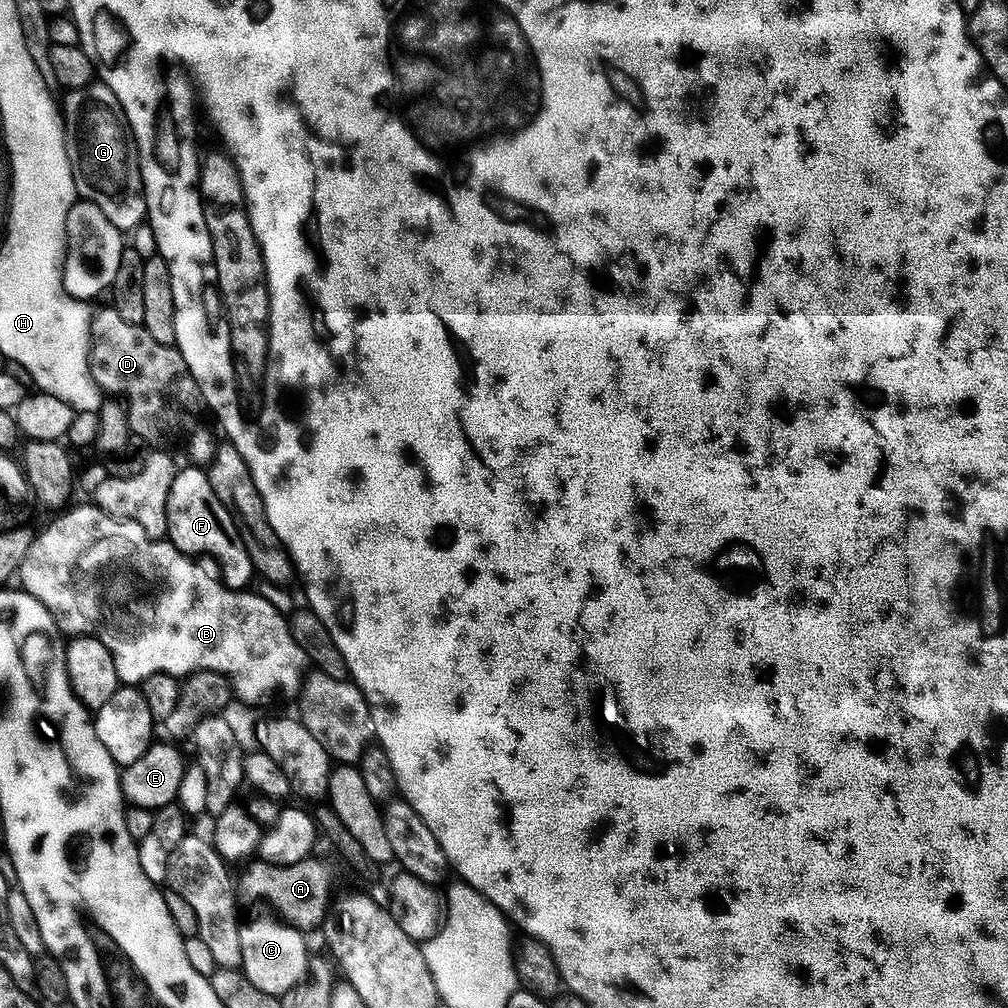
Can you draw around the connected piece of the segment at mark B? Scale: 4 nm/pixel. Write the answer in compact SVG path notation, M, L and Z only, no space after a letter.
M87 503L62 513L57 520L50 521L41 532L33 535L30 550L20 563L19 587L42 602L48 584L44 578L44 564L62 564L64 550L68 552L68 548L84 542L84 536L116 534L122 532L122 528L132 528L132 652L120 652L120 642L118 646L106 646L114 658L121 685L140 686L144 680L159 672L177 678L187 678L193 672L222 672L232 681L233 693L245 704L261 706L274 699L276 691L292 697L300 692L306 679L306 657L290 634L286 616L266 597L255 596L252 590L227 588L202 565L195 564L200 562L180 552L167 539L150 537L138 522L119 520L97 508L95 503Z

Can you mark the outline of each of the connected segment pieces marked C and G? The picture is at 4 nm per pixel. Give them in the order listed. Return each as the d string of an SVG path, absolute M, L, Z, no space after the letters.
M260 916L249 924L240 924L238 967L258 990L270 996L282 997L308 974L310 949L308 950L308 944L304 941L305 933L301 929L293 928L283 919L272 916Z
M93 82L85 88L69 88L63 95L62 123L68 161L72 168L82 168L90 178L90 184L86 184L79 195L84 197L90 188L106 194L106 190L114 190L122 180L124 154L134 154L118 98L114 98L114 90L103 82Z

